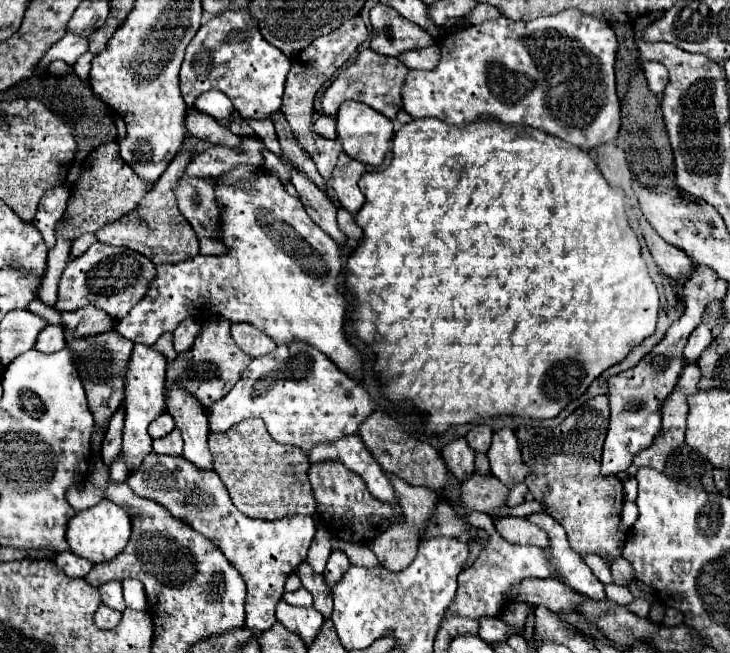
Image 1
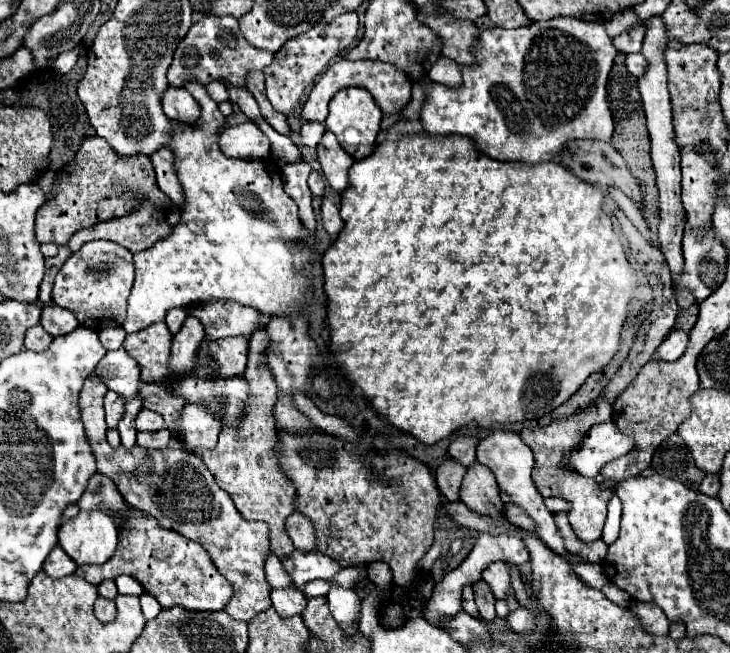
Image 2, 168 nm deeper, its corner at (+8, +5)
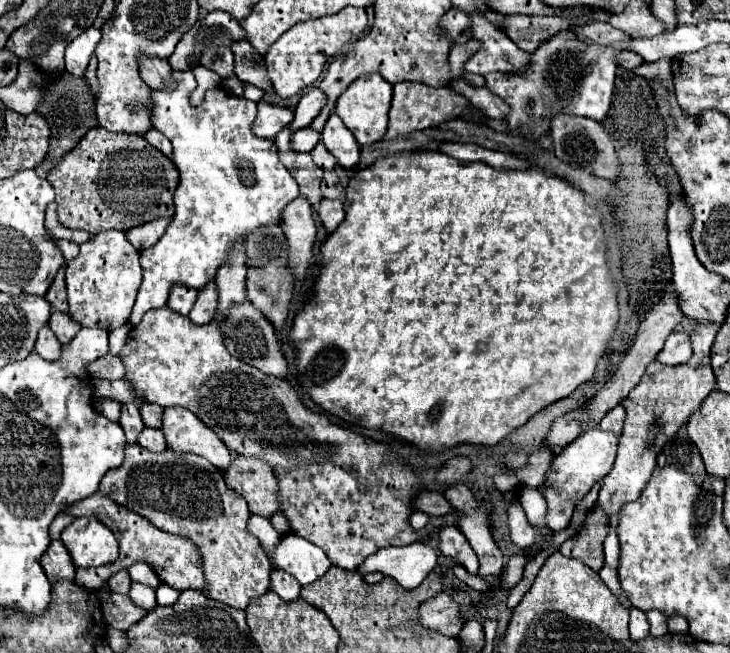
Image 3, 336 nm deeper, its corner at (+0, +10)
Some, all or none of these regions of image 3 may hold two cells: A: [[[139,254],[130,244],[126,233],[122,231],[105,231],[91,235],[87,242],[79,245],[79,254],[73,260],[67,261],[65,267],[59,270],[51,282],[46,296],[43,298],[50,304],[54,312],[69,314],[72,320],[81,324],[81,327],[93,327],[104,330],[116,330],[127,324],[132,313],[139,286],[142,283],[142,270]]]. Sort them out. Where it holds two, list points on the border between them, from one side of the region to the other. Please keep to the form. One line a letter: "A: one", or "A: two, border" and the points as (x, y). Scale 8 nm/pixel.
A: two, border (64, 268), (64, 283), (69, 313)

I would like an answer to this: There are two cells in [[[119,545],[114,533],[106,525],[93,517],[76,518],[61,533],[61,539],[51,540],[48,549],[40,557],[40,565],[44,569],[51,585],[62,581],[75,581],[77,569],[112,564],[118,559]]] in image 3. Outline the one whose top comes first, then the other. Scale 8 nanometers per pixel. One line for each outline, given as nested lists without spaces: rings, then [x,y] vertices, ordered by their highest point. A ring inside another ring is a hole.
[[[93,517],[74,519],[61,533],[61,542],[77,569],[105,566],[118,559],[114,533]]]
[[[61,539],[50,541],[48,549],[40,557],[40,565],[51,585],[62,581],[75,581],[77,567]]]

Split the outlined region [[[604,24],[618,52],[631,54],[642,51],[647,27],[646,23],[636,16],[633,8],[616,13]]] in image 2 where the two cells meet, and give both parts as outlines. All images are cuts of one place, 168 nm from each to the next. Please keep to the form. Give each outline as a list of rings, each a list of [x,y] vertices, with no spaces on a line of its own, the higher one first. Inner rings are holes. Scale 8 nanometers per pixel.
[[[630,8],[616,13],[610,21],[605,22],[604,24],[609,37],[613,38],[620,35],[620,33],[624,32],[627,28],[635,26],[635,24],[639,22],[641,22],[641,19],[636,16],[633,8]]]
[[[639,22],[635,24],[635,26],[627,28],[624,32],[620,33],[620,35],[612,38],[615,49],[625,54],[641,52],[646,30],[645,22]]]

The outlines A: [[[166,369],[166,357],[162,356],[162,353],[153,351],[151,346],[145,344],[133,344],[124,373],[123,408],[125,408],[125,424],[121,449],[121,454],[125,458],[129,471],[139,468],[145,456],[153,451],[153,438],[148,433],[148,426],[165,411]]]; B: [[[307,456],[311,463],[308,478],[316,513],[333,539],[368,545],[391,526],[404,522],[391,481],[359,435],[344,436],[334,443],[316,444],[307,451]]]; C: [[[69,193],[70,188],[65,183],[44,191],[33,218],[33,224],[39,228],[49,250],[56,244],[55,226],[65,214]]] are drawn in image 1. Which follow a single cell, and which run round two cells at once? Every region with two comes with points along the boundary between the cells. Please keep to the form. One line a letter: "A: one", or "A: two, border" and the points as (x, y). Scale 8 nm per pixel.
A: one
B: two, border (311, 464), (325, 459), (341, 461), (363, 480), (373, 495), (400, 513)
C: one

